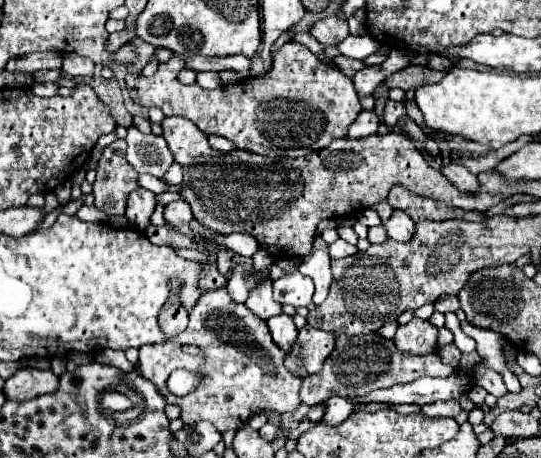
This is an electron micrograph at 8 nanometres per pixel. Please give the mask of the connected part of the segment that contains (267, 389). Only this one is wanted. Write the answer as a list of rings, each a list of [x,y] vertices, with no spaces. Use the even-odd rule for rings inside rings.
[[[221,287],[199,297],[189,315],[187,329],[175,337],[175,341],[143,345],[139,349],[139,371],[145,379],[157,385],[169,403],[181,407],[181,419],[185,425],[209,421],[219,429],[219,433],[225,433],[227,429],[237,431],[257,413],[287,413],[299,407],[299,387],[303,379],[293,377],[293,373],[285,369],[283,359],[285,353],[273,343],[267,323],[255,317],[245,305],[235,303],[229,297],[227,287]],[[185,343],[201,347],[201,355],[185,355],[179,347]],[[175,369],[201,373],[203,379],[199,387],[183,397],[171,395],[167,379]]]

